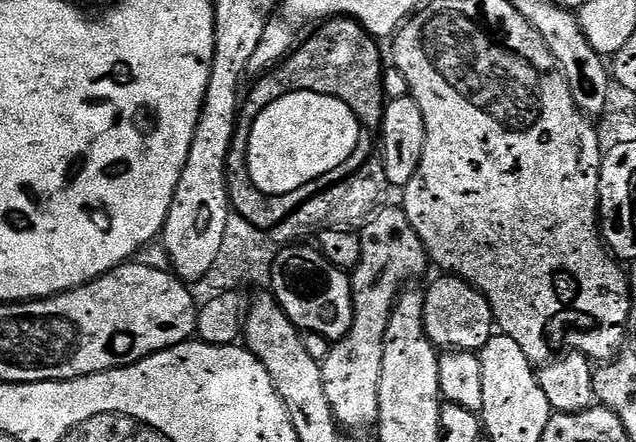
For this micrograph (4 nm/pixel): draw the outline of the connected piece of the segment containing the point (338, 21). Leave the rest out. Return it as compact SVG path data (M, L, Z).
M333 17L324 22L303 45L302 43L283 61L273 67L270 71L264 72L256 81L247 98L244 98L240 106L238 121L234 131L234 139L231 142L228 168L241 168L246 164L248 155L249 137L252 135L252 127L256 123L257 117L261 115L275 101L281 97L288 96L293 92L313 92L321 93L322 96L335 96L344 100L350 105L355 115L360 121L360 126L364 129L380 130L383 126L384 109L387 104L384 89L385 62L381 53L380 42L374 36L364 30L358 20L350 17Z

